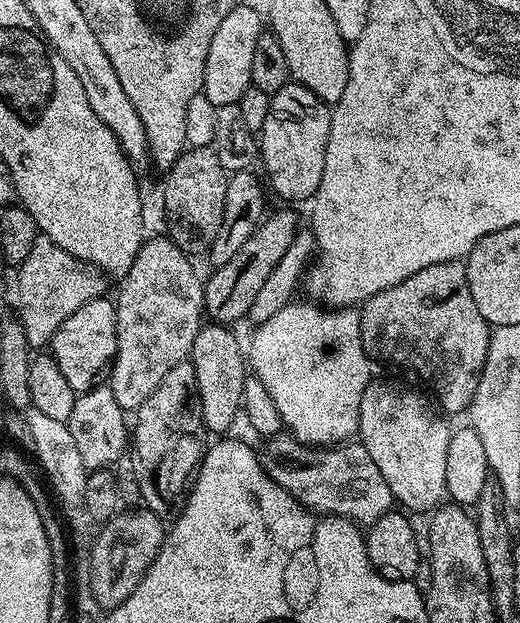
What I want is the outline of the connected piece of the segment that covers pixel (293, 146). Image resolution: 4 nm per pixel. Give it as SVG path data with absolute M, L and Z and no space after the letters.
M288 83L270 94L268 114L257 133L261 165L263 161L263 169L267 172L265 181L270 192L272 189L287 203L306 202L314 198L321 183L321 171L325 167L325 147L329 143L330 126L331 109L304 85Z

